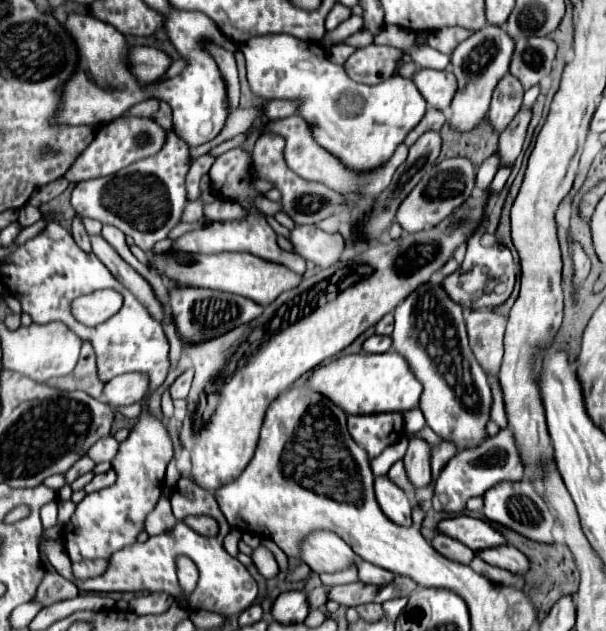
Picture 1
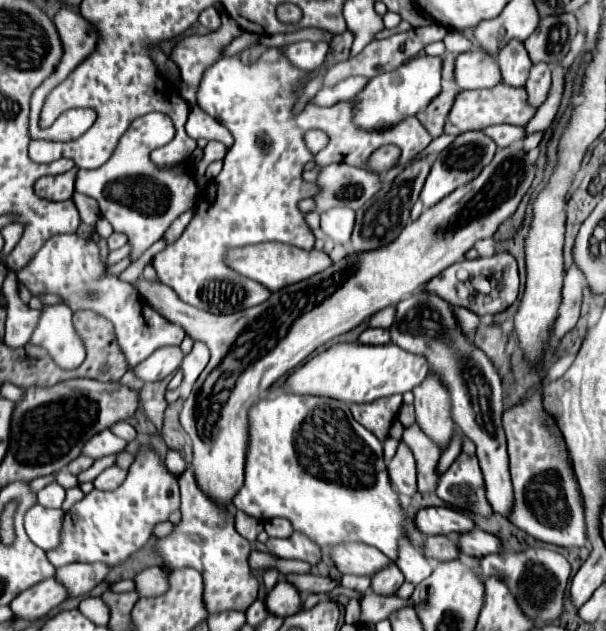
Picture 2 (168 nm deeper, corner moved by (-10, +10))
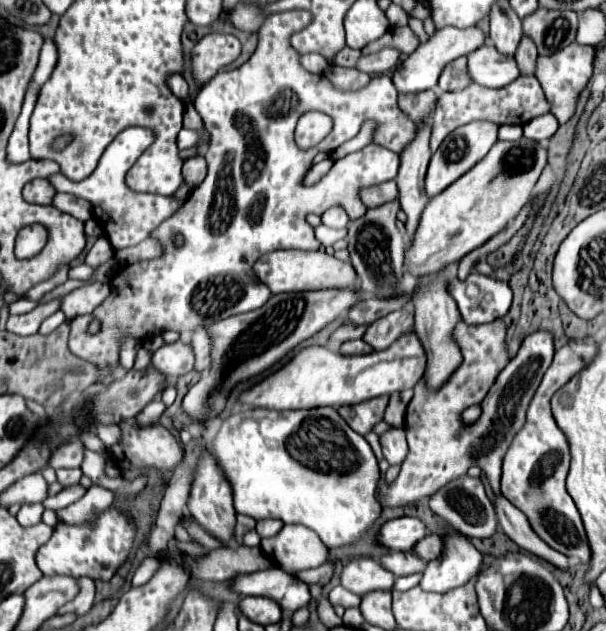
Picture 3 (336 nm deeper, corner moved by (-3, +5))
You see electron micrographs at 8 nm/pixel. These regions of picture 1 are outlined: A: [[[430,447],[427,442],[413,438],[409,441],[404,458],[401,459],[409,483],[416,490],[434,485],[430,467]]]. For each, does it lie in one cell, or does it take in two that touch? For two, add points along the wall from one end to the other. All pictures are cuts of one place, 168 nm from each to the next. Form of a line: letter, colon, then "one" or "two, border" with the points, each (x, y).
A: one

